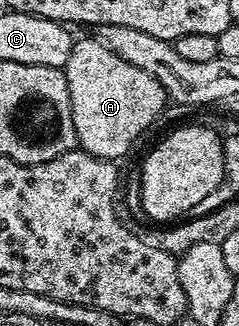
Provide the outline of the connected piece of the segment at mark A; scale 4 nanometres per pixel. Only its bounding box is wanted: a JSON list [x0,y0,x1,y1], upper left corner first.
[66,38,169,161]

